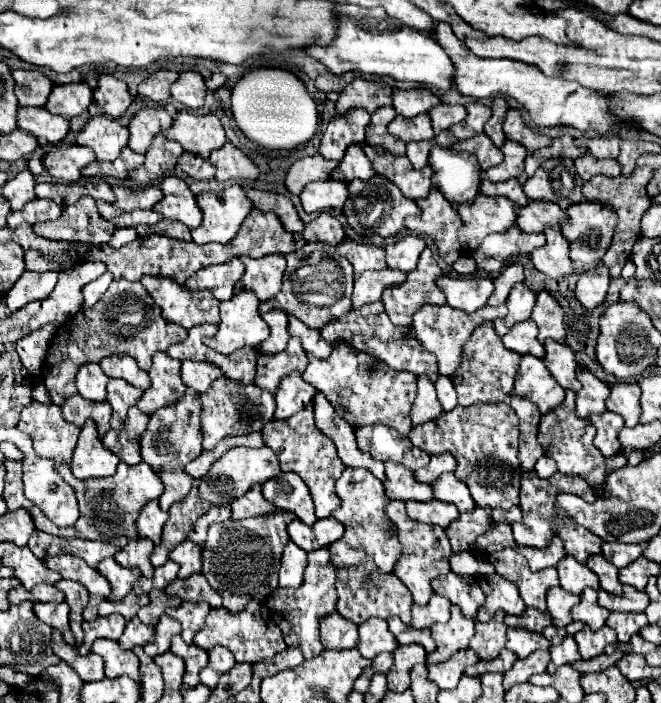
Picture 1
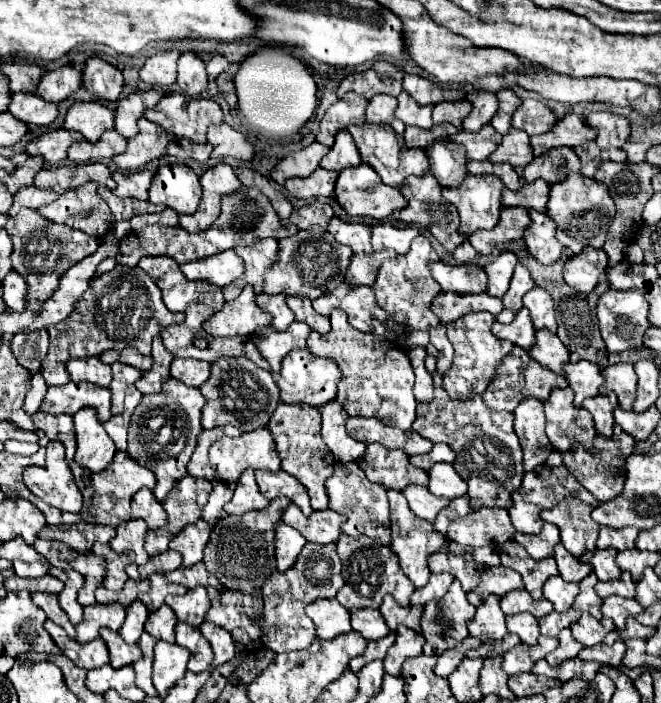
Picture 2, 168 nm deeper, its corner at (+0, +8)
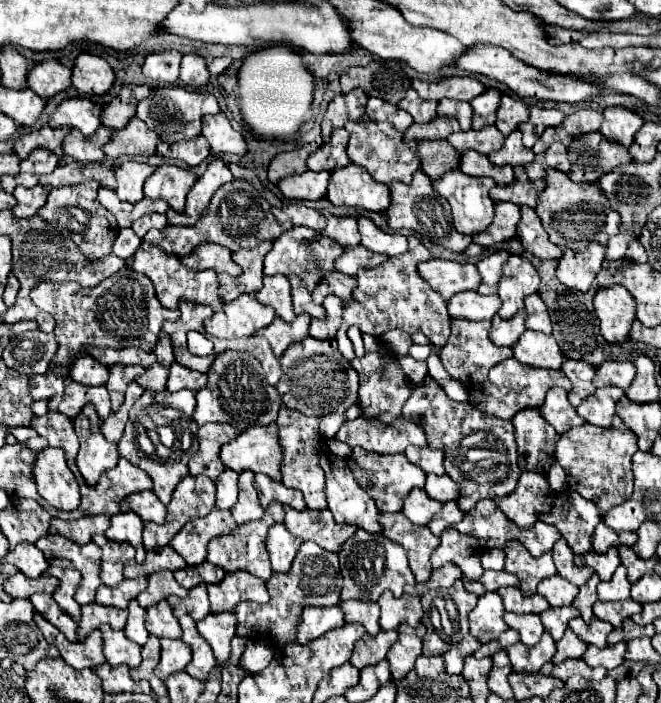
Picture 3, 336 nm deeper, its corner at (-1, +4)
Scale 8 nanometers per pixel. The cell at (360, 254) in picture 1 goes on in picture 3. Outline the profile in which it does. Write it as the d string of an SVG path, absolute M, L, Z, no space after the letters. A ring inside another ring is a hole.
M323 210L323 214L327 216L327 226L321 232L323 236L333 238L341 246L359 244L359 232L357 232L357 220L355 218L351 218L351 216L333 216L325 210Z

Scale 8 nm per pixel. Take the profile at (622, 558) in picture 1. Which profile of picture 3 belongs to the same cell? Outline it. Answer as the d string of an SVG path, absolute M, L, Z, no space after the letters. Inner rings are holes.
M601 520L591 536L591 546L595 552L605 552L609 546L619 546L619 544L633 546L635 540L637 540L635 532L615 532Z

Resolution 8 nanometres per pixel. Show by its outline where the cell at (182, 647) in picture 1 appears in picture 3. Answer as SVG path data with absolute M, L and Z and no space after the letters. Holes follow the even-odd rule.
M181 616L179 624L183 628L181 640L193 648L193 660L187 664L185 670L197 680L207 680L209 672L217 666L211 646L203 640L203 636L199 636L195 628L195 620L191 620L191 616Z

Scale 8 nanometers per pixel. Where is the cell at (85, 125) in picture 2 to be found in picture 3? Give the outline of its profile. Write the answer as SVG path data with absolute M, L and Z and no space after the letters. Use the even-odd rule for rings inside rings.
M67 98L63 100L55 112L49 116L49 126L51 128L59 128L59 126L69 126L69 128L77 128L83 136L91 136L99 126L101 126L101 106L95 104L89 98Z

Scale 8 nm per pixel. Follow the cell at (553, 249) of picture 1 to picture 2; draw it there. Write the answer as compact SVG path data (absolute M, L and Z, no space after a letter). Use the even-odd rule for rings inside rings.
M530 212L532 224L524 234L524 242L528 252L540 262L540 264L556 264L562 254L564 246L556 240L556 224L548 214L542 212Z

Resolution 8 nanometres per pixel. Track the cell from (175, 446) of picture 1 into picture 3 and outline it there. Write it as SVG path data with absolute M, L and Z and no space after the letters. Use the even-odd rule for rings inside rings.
M147 390L129 410L129 420L125 424L125 432L123 438L119 440L117 448L119 454L123 458L127 458L133 466L139 466L141 470L145 470L149 474L149 478L153 480L153 492L157 494L157 498L163 504L169 504L173 488L177 486L177 482L189 474L187 470L187 462L189 458L197 452L197 424L193 420L193 410L195 410L195 392L191 390L179 390L179 392L151 392ZM165 418L169 422L165 422ZM167 424L173 434L173 446L167 448L161 444L157 428Z

